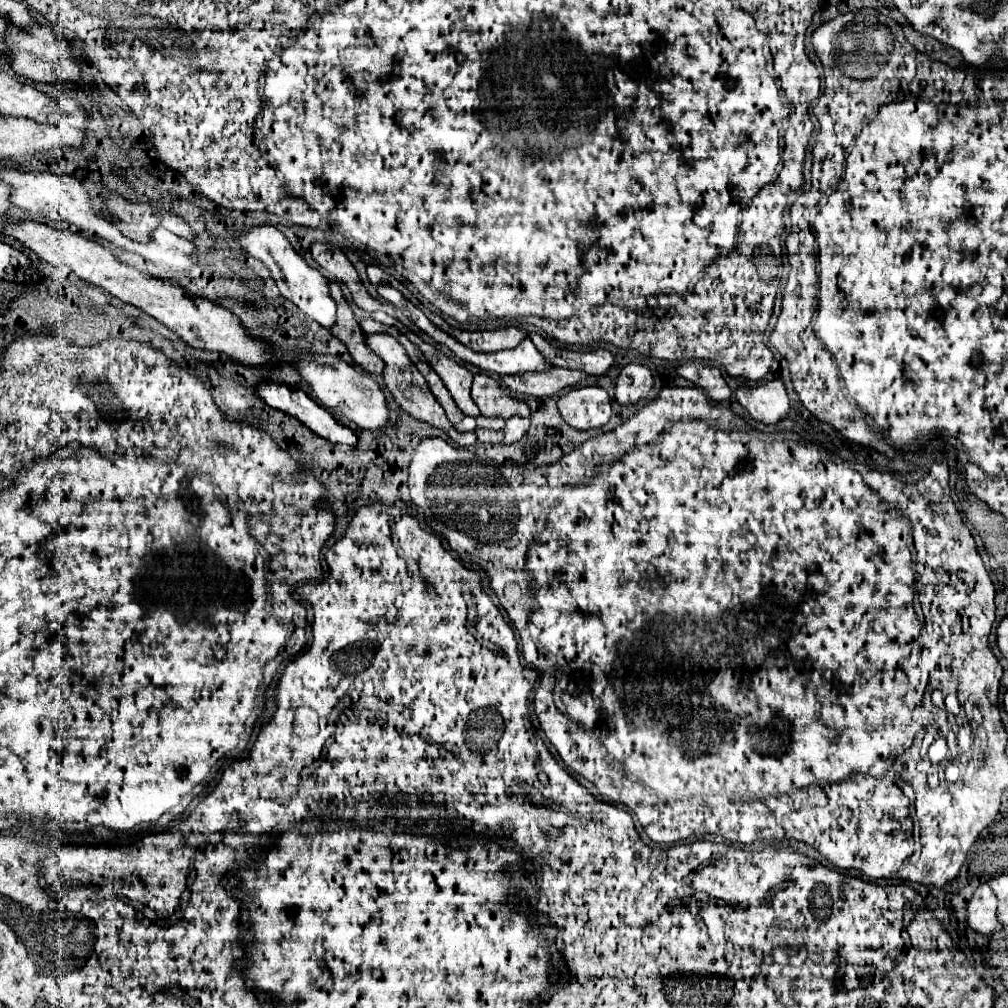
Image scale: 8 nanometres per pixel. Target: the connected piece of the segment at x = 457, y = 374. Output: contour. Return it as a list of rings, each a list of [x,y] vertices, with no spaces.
[[[401,331],[409,337],[411,343],[415,343],[423,355],[425,355],[425,361],[431,365],[431,369],[443,379],[447,391],[451,393],[453,401],[457,403],[457,407],[465,413],[465,415],[471,415],[471,417],[477,417],[479,415],[479,409],[477,405],[471,401],[471,395],[469,395],[469,389],[471,389],[471,381],[473,381],[473,373],[459,365],[457,361],[449,359],[443,351],[435,349],[433,345],[425,343],[421,337],[417,337],[415,333],[411,331]]]

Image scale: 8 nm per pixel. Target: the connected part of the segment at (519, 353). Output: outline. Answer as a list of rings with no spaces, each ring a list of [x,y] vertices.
[[[423,323],[421,325],[421,331],[427,333],[433,341],[437,341],[437,343],[445,345],[447,349],[451,349],[461,361],[471,363],[471,365],[479,367],[481,371],[497,373],[501,377],[503,375],[513,375],[513,373],[525,373],[525,371],[545,371],[545,369],[551,369],[553,367],[549,361],[543,359],[543,355],[535,349],[535,345],[531,343],[529,337],[525,341],[521,341],[511,351],[501,351],[501,353],[475,353],[473,349],[461,345],[455,337],[447,335],[439,327],[435,327],[433,323]]]

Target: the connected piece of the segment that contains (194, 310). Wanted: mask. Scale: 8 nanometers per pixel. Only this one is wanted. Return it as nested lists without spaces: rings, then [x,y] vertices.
[[[33,221],[9,223],[7,233],[11,237],[15,237],[17,241],[21,241],[31,251],[35,251],[47,263],[51,263],[55,267],[65,265],[81,279],[85,279],[85,281],[109,291],[111,295],[119,297],[121,301],[127,301],[131,305],[139,307],[141,311],[149,313],[151,317],[155,317],[157,321],[161,321],[163,325],[173,329],[179,337],[183,337],[183,341],[187,341],[191,347],[221,351],[245,365],[261,367],[265,361],[273,361],[273,357],[267,355],[267,347],[263,343],[253,341],[251,337],[247,337],[243,333],[239,319],[231,311],[227,311],[215,303],[209,303],[205,299],[187,297],[183,289],[161,283],[157,279],[151,279],[151,277],[139,273],[137,269],[133,269],[129,265],[123,265],[121,261],[115,259],[115,255],[111,251],[107,251],[105,247],[97,245],[91,239],[81,237],[79,233],[69,233],[65,229],[51,229],[43,223],[33,223]]]

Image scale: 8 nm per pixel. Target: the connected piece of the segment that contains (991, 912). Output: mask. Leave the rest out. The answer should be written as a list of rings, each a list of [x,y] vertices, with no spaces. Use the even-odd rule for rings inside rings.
[[[989,883],[977,887],[975,895],[967,905],[967,911],[969,911],[967,921],[975,931],[991,935],[997,929],[1001,929],[1001,923],[997,921],[997,895],[993,893]]]

